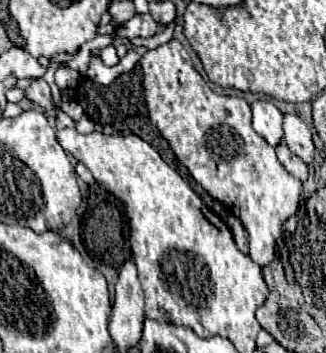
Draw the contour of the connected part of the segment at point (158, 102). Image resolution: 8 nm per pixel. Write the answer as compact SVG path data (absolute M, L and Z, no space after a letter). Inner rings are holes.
M176 38L156 50L148 50L140 66L152 124L168 140L176 158L190 170L194 180L242 220L250 236L250 258L266 266L274 258L282 224L298 210L302 182L286 172L274 148L254 132L250 104L240 96L232 100L214 92L196 72L190 54ZM212 134L214 146L208 146Z

